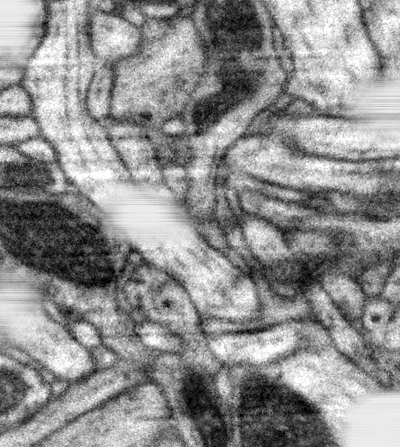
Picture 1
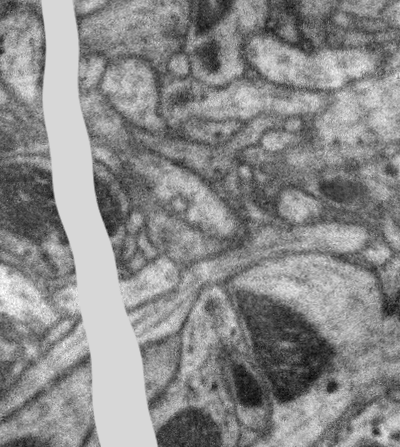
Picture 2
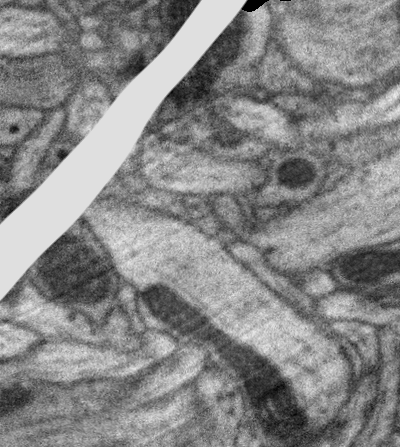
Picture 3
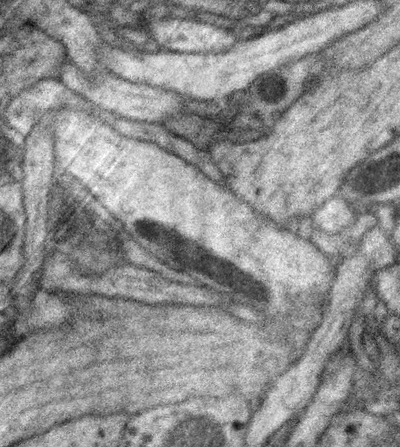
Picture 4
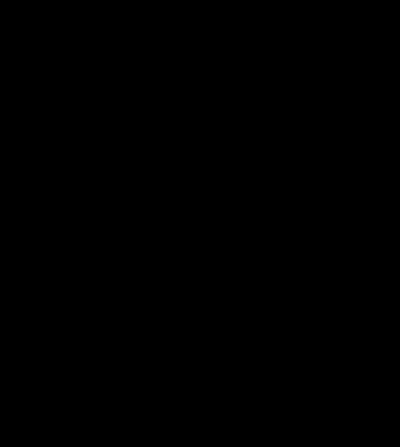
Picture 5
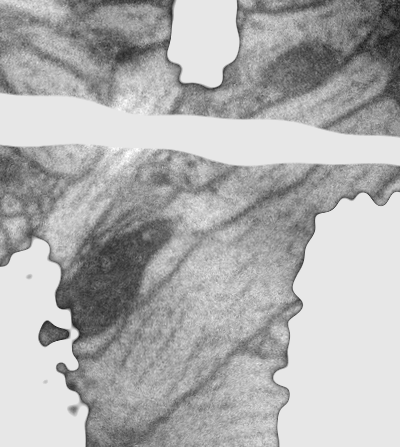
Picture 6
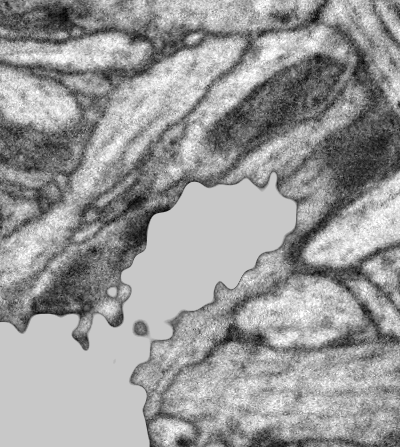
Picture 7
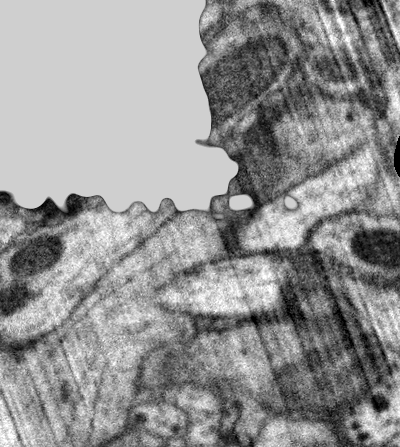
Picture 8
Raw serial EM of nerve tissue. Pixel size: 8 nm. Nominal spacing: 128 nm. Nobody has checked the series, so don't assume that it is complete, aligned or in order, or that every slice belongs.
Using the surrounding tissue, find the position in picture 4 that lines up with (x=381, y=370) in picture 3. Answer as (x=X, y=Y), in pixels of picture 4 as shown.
(x=387, y=281)

